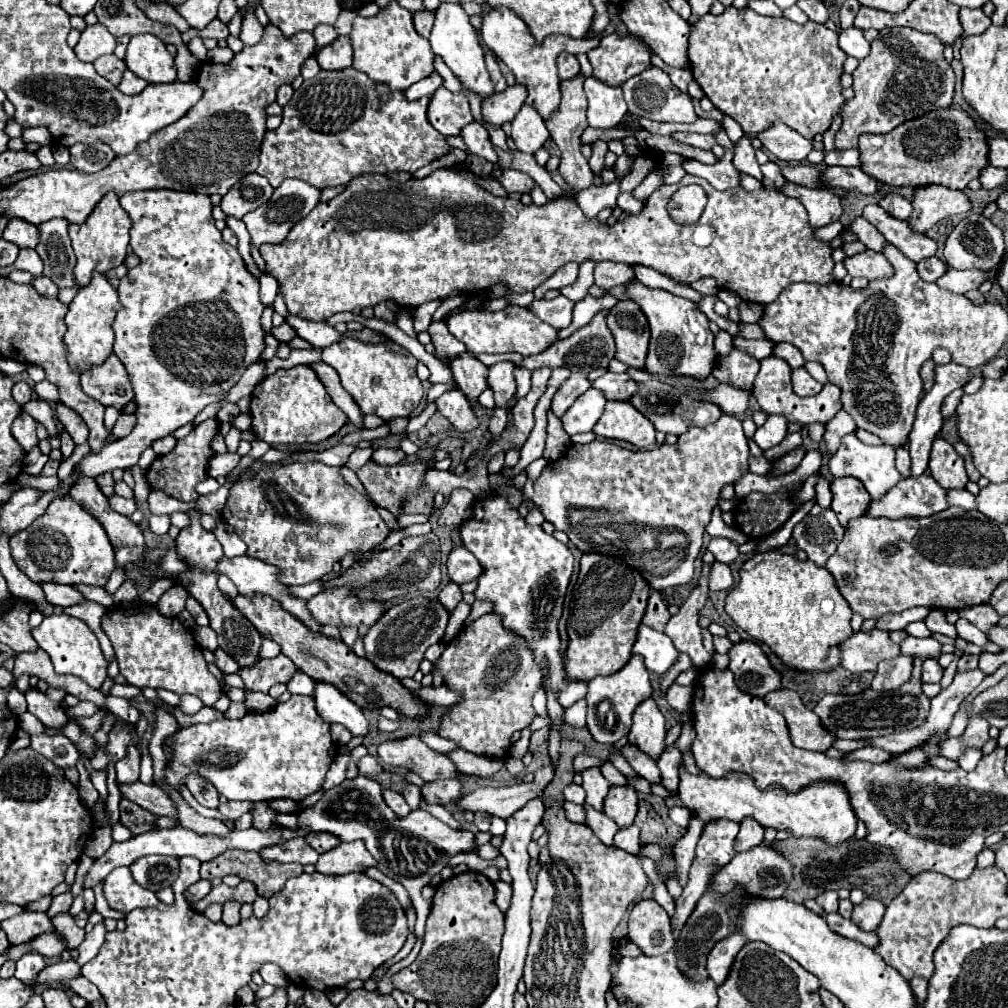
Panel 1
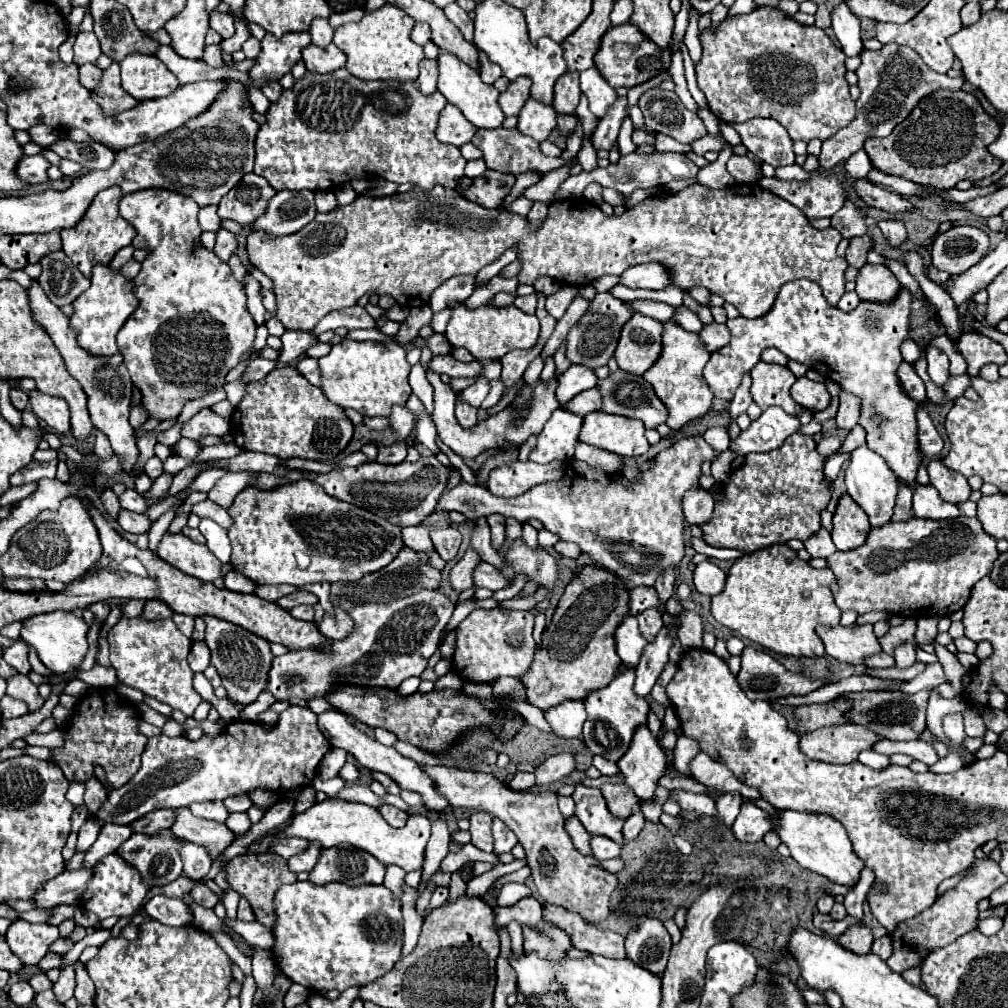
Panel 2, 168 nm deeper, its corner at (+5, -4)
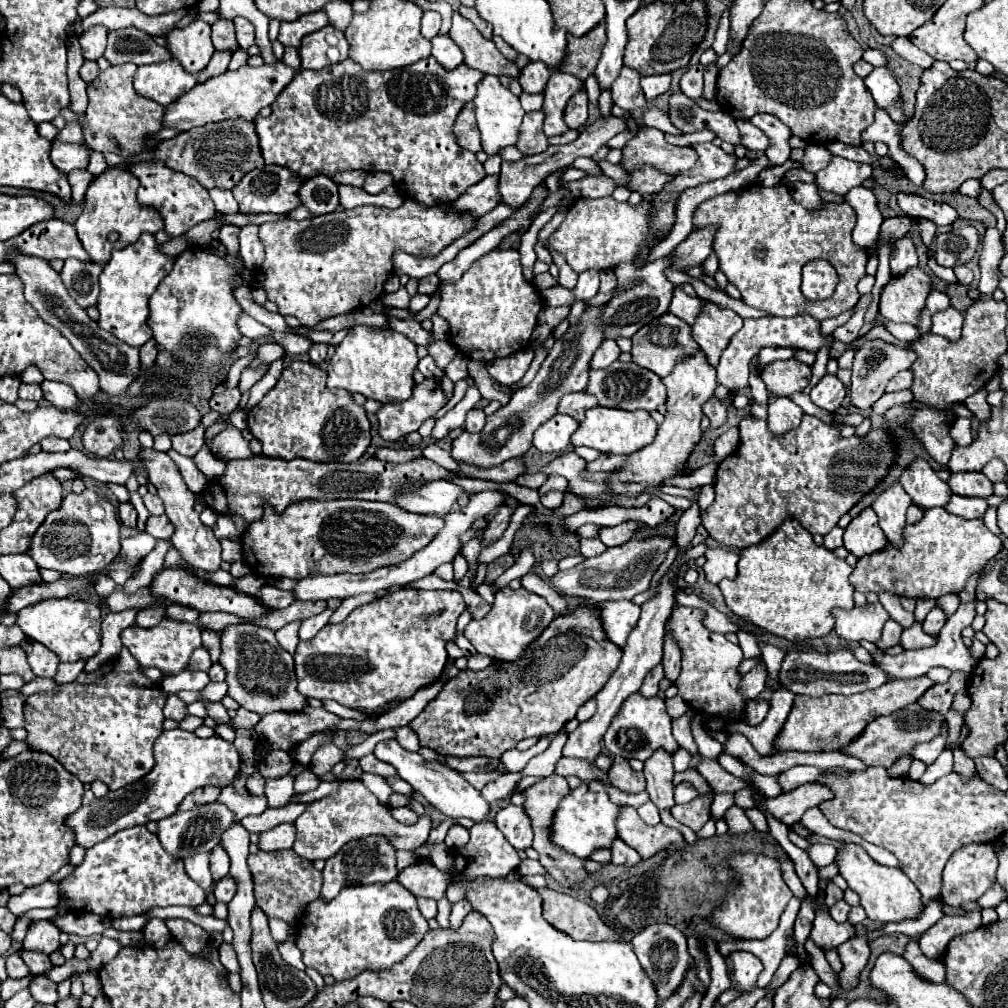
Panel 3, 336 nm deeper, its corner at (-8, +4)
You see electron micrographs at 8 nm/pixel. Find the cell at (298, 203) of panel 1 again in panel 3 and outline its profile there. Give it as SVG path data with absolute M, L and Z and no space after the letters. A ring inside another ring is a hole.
M317 176L305 180L305 184L299 188L299 202L309 208L313 216L327 214L339 210L339 196L337 196L337 184L327 176Z

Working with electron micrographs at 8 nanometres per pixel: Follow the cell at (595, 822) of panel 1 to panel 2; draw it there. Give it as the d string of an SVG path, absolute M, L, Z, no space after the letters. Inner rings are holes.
M592 836L590 844L592 844L592 852L596 860L608 860L608 858L620 856L618 844L614 844L612 840L606 840L604 836Z

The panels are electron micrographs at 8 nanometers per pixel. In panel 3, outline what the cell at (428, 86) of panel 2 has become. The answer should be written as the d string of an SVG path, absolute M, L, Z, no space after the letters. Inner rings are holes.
M435 36L431 40L433 44L433 56L439 64L443 64L443 68L447 68L451 72L451 68L457 68L463 62L463 52L461 48L449 38L449 36Z

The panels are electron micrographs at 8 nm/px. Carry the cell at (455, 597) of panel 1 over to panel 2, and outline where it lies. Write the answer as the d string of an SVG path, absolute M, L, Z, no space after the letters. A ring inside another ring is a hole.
M470 546L466 550L466 554L462 556L462 560L450 572L450 582L458 592L462 592L462 590L466 590L466 588L470 588L474 584L472 574L474 574L478 564L480 564L480 554Z

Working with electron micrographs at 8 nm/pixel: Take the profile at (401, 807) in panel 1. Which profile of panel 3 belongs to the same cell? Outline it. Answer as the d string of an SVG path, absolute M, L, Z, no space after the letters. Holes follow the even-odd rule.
M407 806L391 808L391 816L393 816L397 822L401 822L401 824L415 824L415 822L419 820L419 816L417 816L411 808L407 808Z

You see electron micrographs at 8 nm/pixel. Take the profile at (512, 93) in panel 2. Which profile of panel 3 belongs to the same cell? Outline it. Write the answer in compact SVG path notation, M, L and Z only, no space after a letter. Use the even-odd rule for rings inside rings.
M529 62L519 74L519 84L527 94L541 94L545 90L549 76L551 72L545 62Z

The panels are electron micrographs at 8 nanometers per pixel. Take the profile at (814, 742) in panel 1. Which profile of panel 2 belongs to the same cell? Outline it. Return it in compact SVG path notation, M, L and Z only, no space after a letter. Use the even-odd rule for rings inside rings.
M844 724L842 728L822 728L800 738L802 752L812 760L830 764L852 764L862 750L872 750L882 736L856 724Z

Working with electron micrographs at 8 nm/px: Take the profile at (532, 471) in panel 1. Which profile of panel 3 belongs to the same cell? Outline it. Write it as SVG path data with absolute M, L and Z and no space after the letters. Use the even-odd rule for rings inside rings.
M555 414L547 424L543 424L533 438L533 446L541 452L563 454L571 448L571 436L579 428L579 422L567 414Z

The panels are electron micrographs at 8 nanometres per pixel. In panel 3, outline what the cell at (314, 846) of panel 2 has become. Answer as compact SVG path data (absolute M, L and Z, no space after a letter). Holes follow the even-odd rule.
M345 780L337 794L325 796L323 800L313 802L299 818L294 822L297 832L295 852L307 860L327 860L337 854L337 850L347 844L351 838L365 838L371 834L383 834L389 838L389 842L399 850L417 850L423 840L429 838L431 832L431 818L421 816L417 824L413 826L401 826L387 808L381 806L377 798L363 786L361 780Z

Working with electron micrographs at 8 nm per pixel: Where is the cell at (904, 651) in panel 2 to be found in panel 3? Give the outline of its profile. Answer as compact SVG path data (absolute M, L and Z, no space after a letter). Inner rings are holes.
M935 606L935 608L927 614L927 618L923 620L923 632L925 632L925 634L939 634L939 630L943 628L945 622L947 622L945 614L941 612L939 606Z

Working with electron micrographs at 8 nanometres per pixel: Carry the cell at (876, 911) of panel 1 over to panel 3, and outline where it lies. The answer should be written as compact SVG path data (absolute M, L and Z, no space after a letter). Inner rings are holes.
M853 936L847 942L843 942L841 946L837 946L837 952L839 952L839 956L843 960L843 966L845 966L839 974L841 986L843 988L853 988L857 984L859 972L865 968L867 960L871 956L869 942L867 942L867 938Z

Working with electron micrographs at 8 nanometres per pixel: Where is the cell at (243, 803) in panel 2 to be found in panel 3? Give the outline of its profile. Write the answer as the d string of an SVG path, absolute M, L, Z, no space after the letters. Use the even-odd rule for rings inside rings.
M255 772L255 774L251 774L251 776L247 778L247 790L249 790L253 796L261 796L261 794L263 794L263 788L265 788L265 778L263 778L259 772Z

